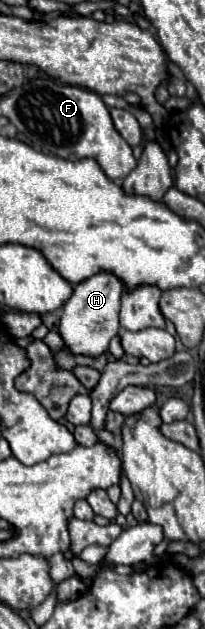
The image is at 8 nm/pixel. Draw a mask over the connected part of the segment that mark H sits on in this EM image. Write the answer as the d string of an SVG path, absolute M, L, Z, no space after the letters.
M98 272L92 278L76 284L74 294L64 304L64 314L60 320L60 336L66 342L68 352L84 354L84 356L100 356L108 350L110 340L118 334L120 322L120 298L124 292L124 284L112 272Z

